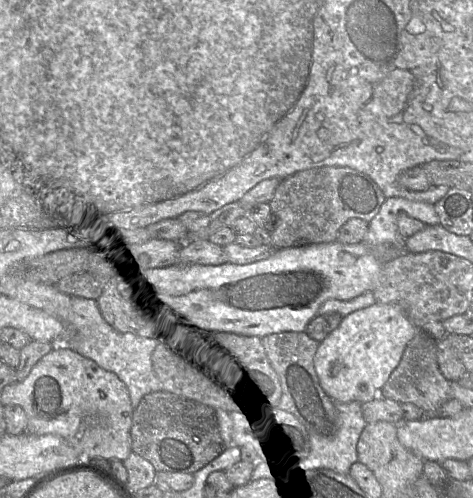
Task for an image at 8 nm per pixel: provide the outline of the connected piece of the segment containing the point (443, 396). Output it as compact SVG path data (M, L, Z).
M417 329L415 336L407 344L401 360L382 387L380 398L388 398L399 403L413 403L426 412L437 410L450 398L451 381L439 369L437 343L427 332Z

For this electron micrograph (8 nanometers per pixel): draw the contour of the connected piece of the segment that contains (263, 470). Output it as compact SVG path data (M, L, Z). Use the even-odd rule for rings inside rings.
M333 402L338 415L338 430L333 436L323 437L318 434L309 434L311 444L310 456L305 461L289 468L274 468L261 461L257 461L256 464L253 464L251 481L258 479L291 479L320 469L329 469L339 474L349 474L351 466L358 462L357 444L367 422L363 417L361 402Z

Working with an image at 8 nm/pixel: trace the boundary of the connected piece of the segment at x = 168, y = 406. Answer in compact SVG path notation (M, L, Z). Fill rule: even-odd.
M165 391L143 396L134 409L131 446L132 452L148 460L156 472L188 474L196 473L225 450L213 408Z

